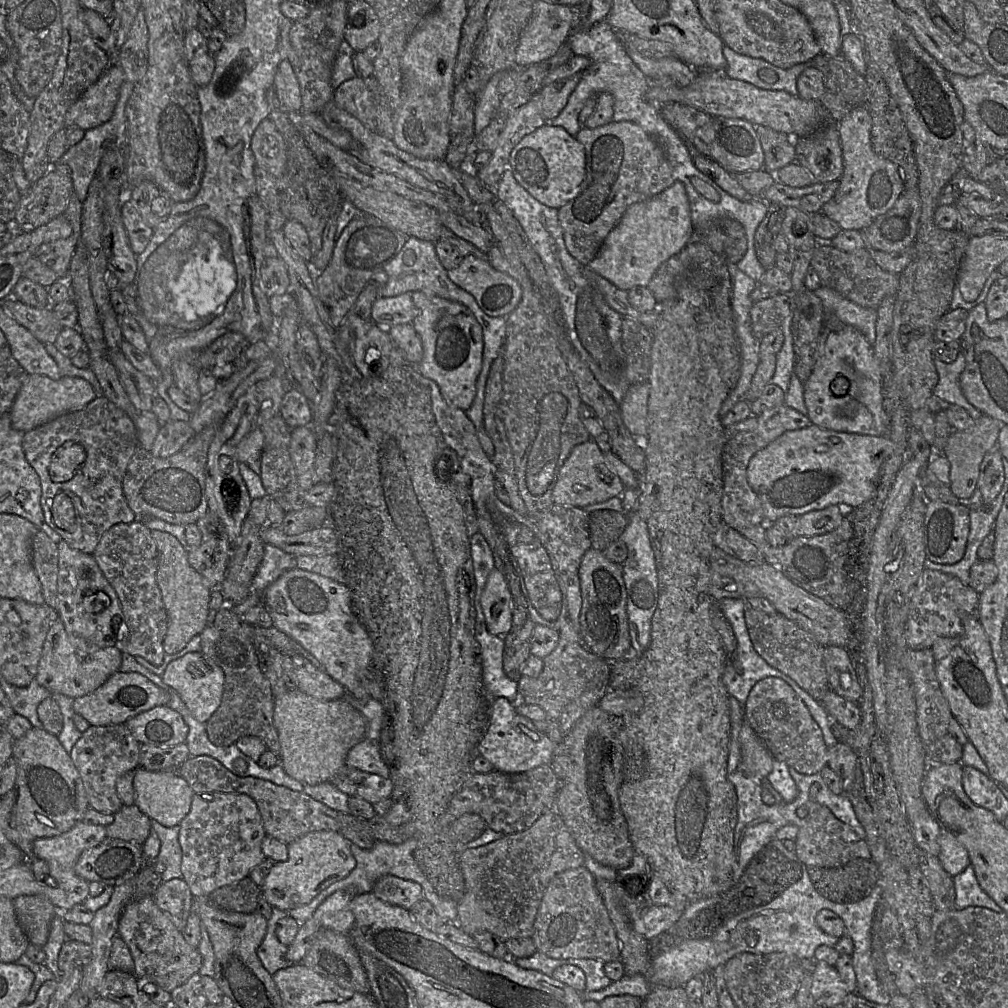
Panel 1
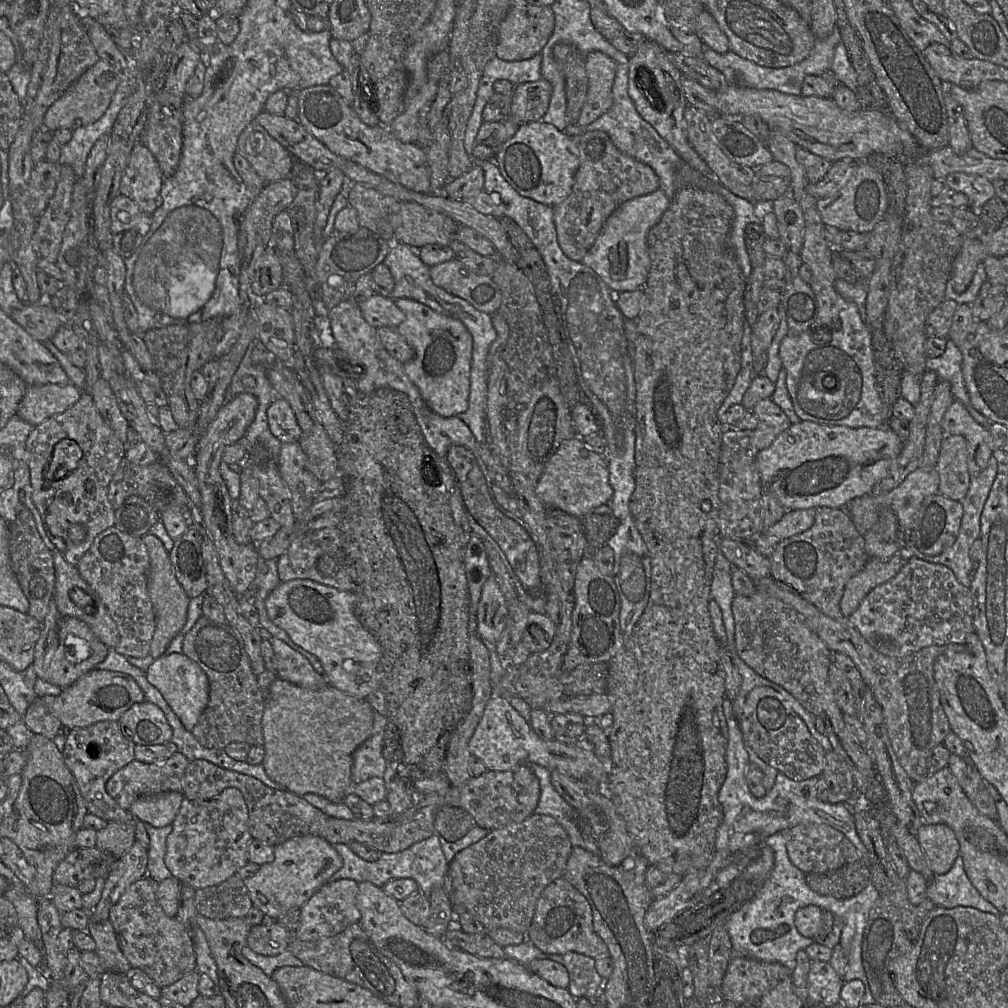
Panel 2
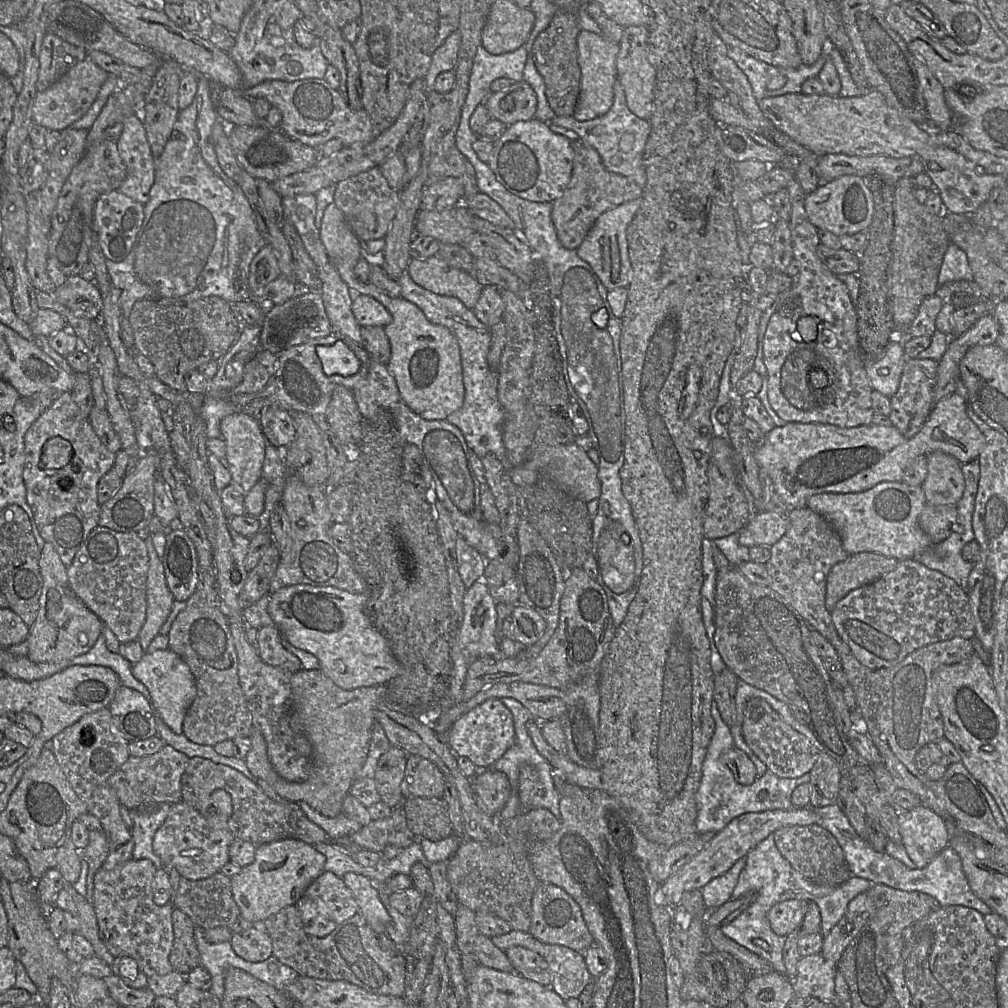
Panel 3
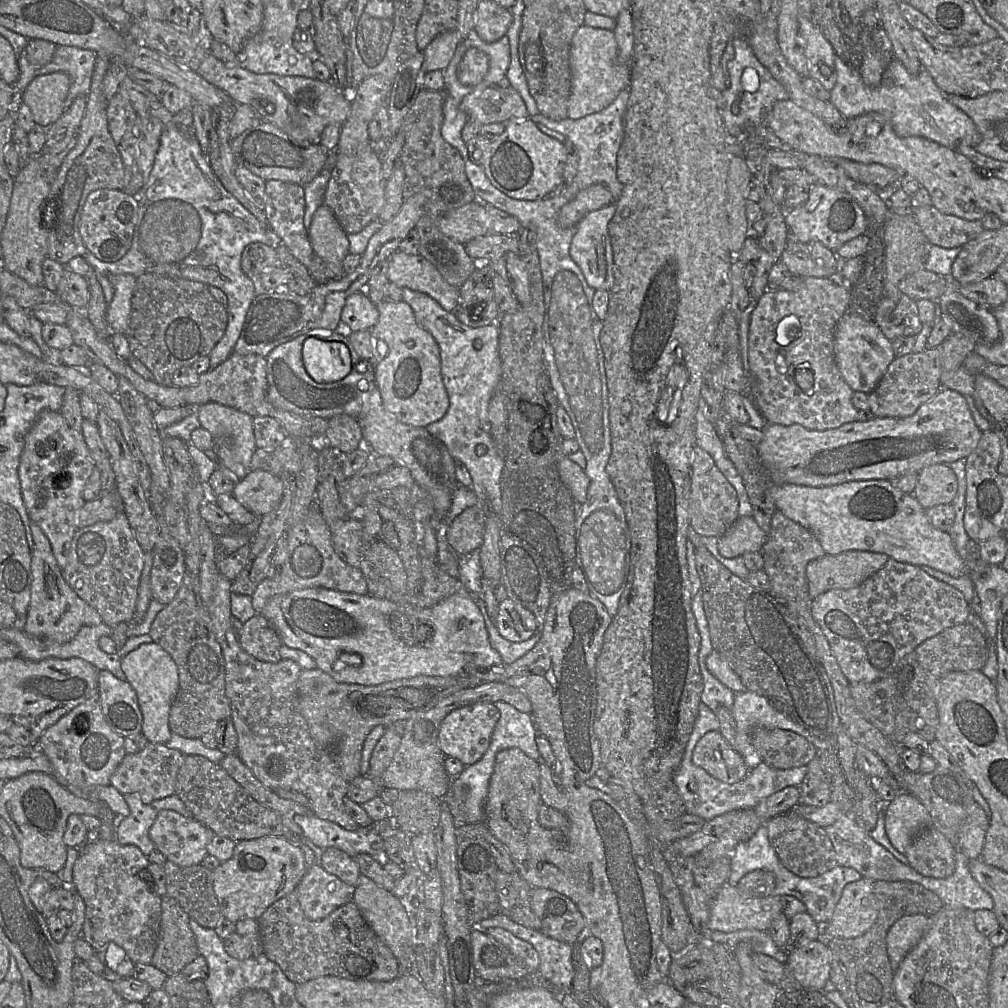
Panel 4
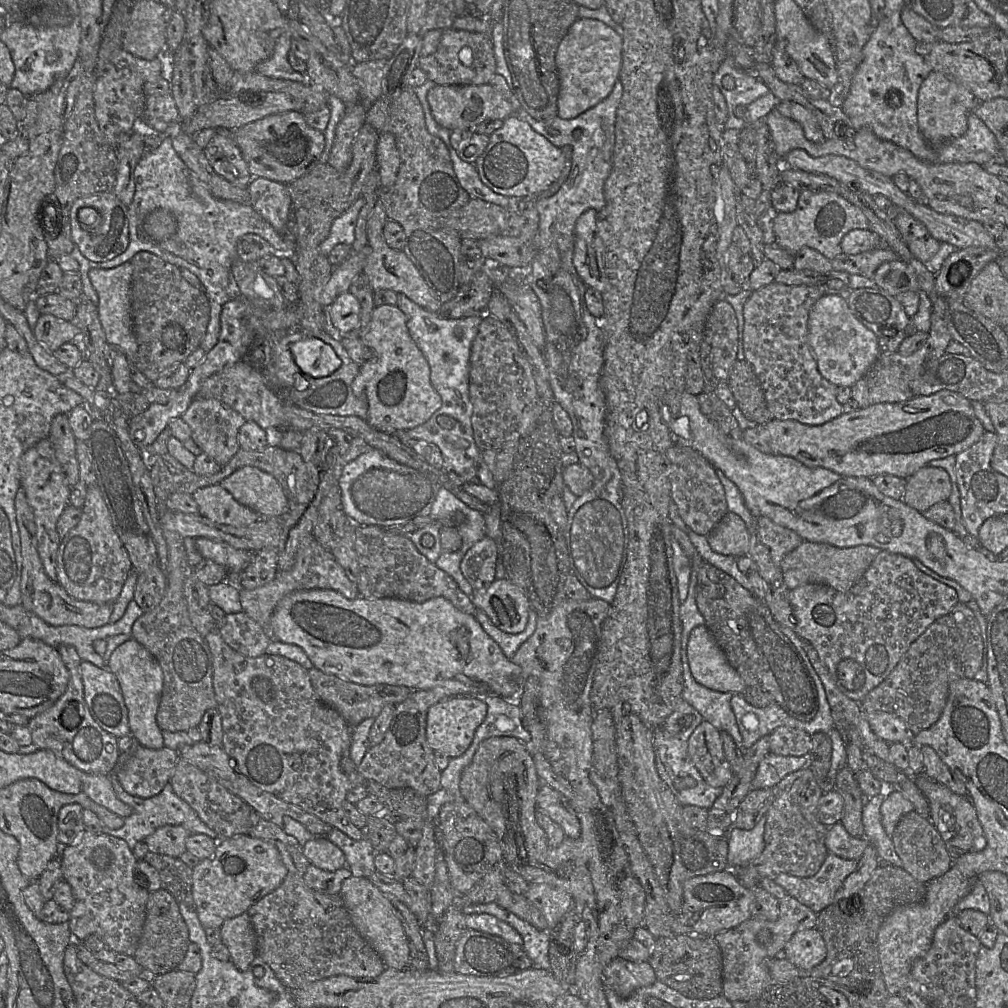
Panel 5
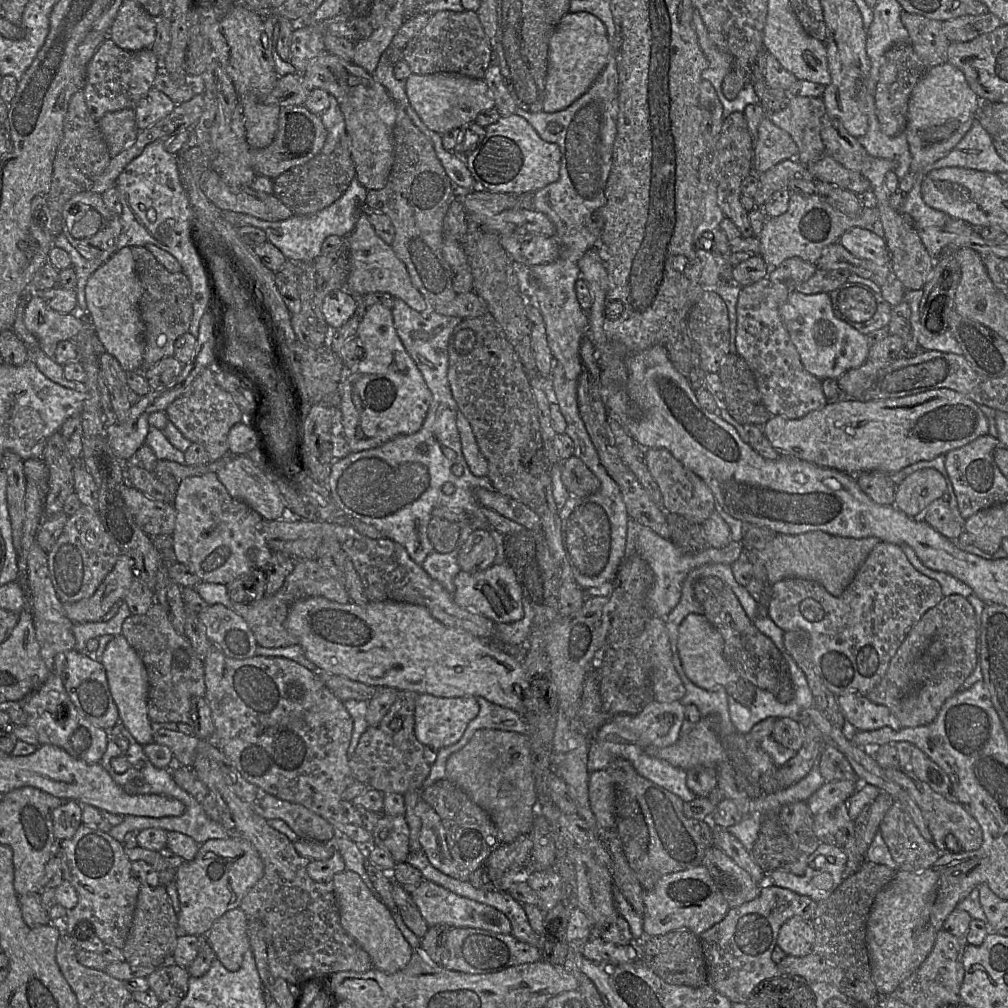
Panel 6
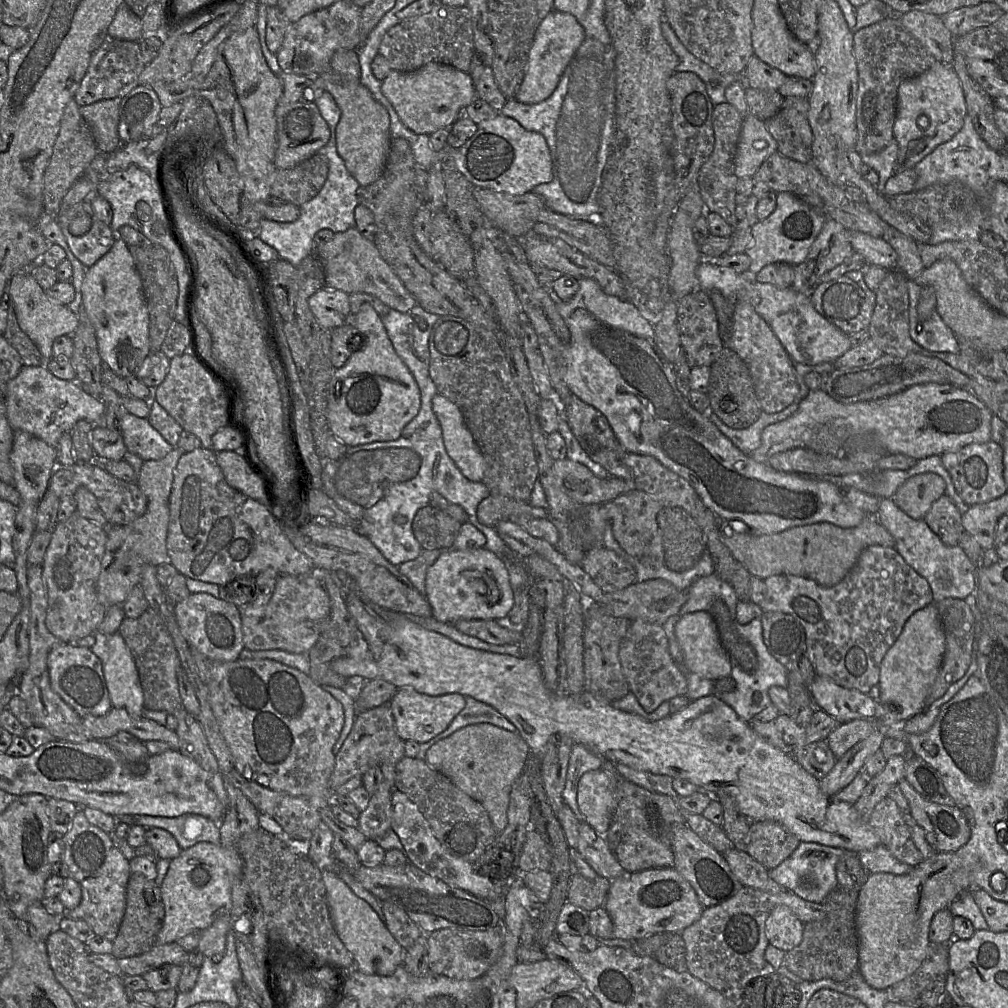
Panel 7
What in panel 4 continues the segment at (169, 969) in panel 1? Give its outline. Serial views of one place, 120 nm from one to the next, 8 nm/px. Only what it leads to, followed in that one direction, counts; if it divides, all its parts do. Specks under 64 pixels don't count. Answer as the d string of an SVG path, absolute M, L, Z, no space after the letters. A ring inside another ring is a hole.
M94 838L79 848L79 856L73 865L71 889L78 893L85 903L85 920L81 937L84 938L94 950L115 943L121 947L126 956L135 964L151 964L157 947L160 921L161 897L152 891L152 884L142 879L150 865L148 857L138 847L121 845L115 840Z

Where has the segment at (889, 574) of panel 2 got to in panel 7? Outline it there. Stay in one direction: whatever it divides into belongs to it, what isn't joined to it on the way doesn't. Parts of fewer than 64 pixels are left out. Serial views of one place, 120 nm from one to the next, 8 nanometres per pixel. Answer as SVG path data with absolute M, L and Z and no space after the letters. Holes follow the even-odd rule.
M874 516L860 525L841 528L830 523L798 526L774 534L754 534L741 522L720 522L721 541L733 558L742 564L752 577L766 579L787 574L814 580L821 586L832 587L841 582L855 565L861 552L871 546L894 547L895 540Z

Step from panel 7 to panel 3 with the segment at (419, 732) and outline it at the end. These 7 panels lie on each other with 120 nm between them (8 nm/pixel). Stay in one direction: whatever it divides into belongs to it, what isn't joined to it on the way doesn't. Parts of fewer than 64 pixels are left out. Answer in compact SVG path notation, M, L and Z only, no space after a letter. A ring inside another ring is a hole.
M500 699L487 700L460 716L452 724L446 742L457 757L466 757L477 767L490 769L515 742L512 713Z

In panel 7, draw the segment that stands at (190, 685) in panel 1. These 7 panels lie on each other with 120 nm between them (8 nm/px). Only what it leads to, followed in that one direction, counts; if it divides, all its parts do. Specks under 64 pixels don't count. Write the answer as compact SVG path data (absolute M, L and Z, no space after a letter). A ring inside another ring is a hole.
M118 633L109 636L107 646L103 675L111 704L125 709L133 718L140 718L144 712L144 697L134 658Z

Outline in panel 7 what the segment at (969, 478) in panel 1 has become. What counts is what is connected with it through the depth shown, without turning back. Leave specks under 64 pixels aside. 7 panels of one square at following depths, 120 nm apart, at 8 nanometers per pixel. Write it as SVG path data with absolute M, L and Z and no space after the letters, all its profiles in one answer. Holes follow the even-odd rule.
M933 472L916 474L896 490L892 500L909 517L924 519L931 505L945 495L945 481Z

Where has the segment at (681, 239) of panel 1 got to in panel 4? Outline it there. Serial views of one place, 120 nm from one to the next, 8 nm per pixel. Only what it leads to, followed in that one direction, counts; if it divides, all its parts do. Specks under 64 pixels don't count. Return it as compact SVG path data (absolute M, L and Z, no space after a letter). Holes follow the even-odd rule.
M614 203L587 214L576 226L571 241L570 255L581 269L587 284L594 290L610 291L614 284L613 256L608 224L616 211Z

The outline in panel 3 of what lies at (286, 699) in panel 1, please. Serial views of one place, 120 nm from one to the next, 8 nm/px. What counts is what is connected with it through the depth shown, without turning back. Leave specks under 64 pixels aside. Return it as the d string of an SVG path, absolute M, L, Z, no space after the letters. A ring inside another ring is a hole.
M302 669L290 677L292 711L312 746L311 774L305 781L290 782L273 769L267 745L258 730L252 727L251 748L245 763L253 776L266 781L275 792L289 802L305 802L327 817L343 814L343 801L358 778L368 755L375 719L375 709L382 703L387 685L361 687L352 690L337 686L320 669Z

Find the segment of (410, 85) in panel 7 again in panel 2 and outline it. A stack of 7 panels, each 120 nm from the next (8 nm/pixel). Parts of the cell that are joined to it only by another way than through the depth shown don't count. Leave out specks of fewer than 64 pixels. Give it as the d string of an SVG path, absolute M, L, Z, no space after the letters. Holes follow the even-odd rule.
M544 78L515 85L509 118L520 125L540 121L549 108L552 89Z

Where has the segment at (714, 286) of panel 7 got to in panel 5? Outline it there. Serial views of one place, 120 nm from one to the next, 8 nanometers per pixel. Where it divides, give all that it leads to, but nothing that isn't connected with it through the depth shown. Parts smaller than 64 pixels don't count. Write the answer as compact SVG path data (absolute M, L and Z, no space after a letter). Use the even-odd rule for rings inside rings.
M826 294L810 310L809 345L820 374L836 386L852 387L868 372L881 354L878 338L851 313L845 296Z

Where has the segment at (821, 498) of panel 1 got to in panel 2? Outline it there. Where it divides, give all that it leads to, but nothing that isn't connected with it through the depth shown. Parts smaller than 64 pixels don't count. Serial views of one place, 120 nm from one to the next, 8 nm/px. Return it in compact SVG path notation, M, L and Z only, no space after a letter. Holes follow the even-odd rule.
M800 421L780 433L768 448L761 450L755 457L754 467L762 494L773 496L786 510L820 507L844 509L852 499L873 493L873 488L887 476L901 453L902 444L899 436L886 425L879 428L850 428Z

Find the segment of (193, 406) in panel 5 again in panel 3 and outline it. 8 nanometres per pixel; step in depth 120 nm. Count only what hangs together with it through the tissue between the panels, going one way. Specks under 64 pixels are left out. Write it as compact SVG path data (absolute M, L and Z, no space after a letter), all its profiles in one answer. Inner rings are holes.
M234 412L223 417L218 424L218 430L226 444L225 458L219 460L230 471L235 488L245 495L262 477L265 436L256 417L244 412Z

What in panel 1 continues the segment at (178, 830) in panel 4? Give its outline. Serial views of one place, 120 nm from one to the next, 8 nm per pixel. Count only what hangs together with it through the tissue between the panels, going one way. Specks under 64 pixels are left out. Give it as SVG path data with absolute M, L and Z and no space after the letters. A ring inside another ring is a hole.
M195 794L189 813L179 824L178 840L182 851L182 879L195 898L208 898L216 889L247 878L250 872L266 860L261 844L266 833L256 803L243 794Z

